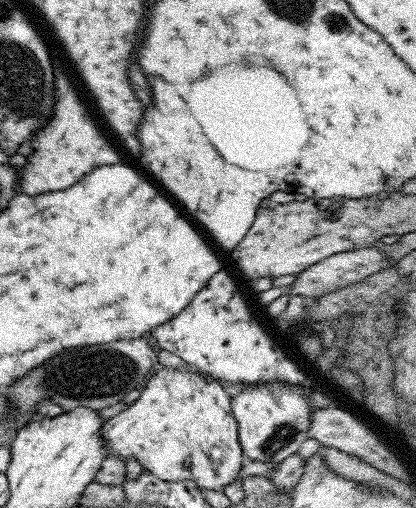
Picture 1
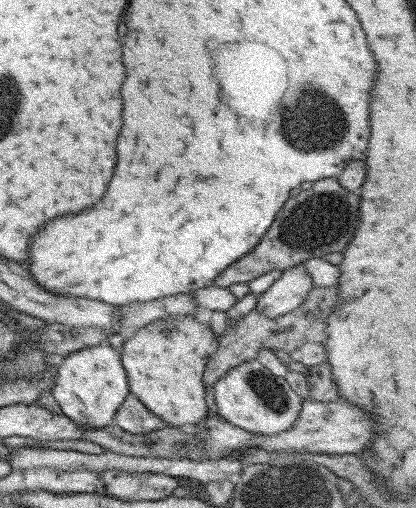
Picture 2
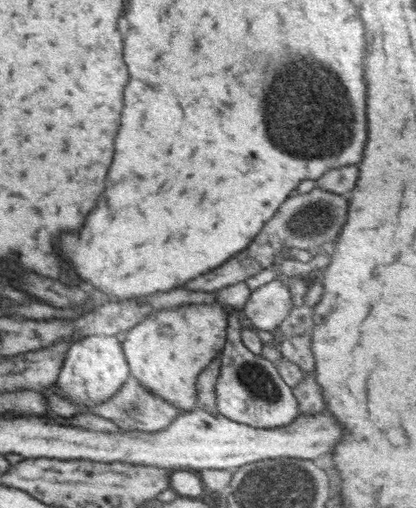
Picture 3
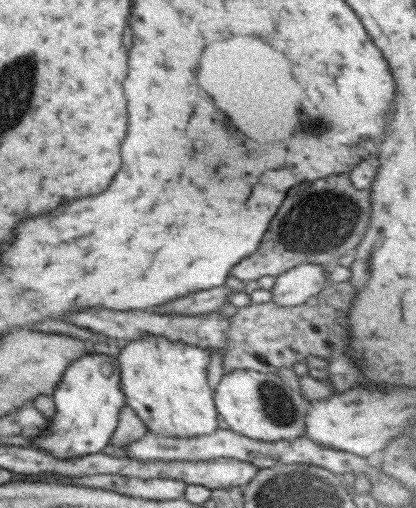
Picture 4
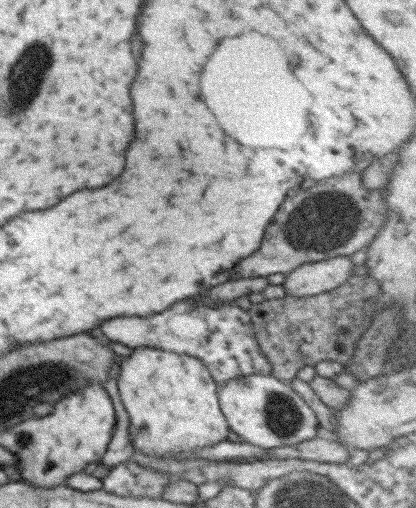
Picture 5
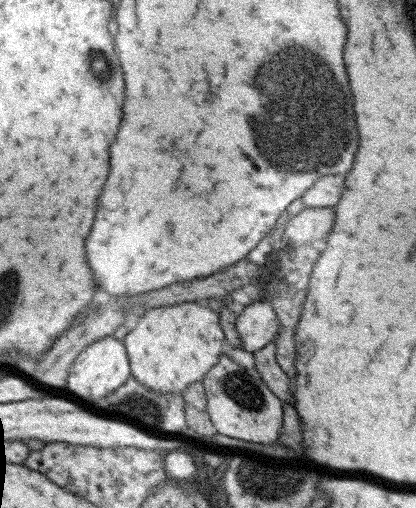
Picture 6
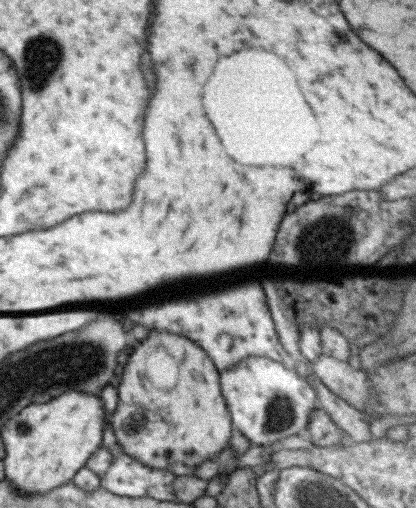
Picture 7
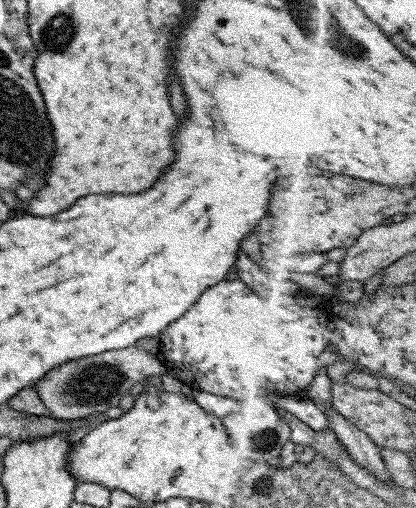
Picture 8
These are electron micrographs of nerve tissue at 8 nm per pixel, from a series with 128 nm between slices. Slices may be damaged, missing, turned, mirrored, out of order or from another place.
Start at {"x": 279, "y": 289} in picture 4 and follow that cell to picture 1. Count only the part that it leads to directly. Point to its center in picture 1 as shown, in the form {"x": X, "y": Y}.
{"x": 344, "y": 269}

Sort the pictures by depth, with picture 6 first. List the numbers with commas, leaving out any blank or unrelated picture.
6, 3, 2, 4, 5, 7, 1, 8

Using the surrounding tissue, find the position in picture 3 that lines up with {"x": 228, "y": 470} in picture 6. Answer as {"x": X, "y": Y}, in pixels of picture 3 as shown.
{"x": 224, "y": 489}

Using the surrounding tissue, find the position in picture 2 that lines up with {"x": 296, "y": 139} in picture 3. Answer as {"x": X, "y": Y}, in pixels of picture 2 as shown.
{"x": 297, "y": 141}

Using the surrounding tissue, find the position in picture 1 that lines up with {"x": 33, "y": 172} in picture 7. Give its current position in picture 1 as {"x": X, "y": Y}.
{"x": 49, "y": 129}

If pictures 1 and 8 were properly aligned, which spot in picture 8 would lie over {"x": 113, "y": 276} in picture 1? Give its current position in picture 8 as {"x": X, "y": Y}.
{"x": 96, "y": 289}

